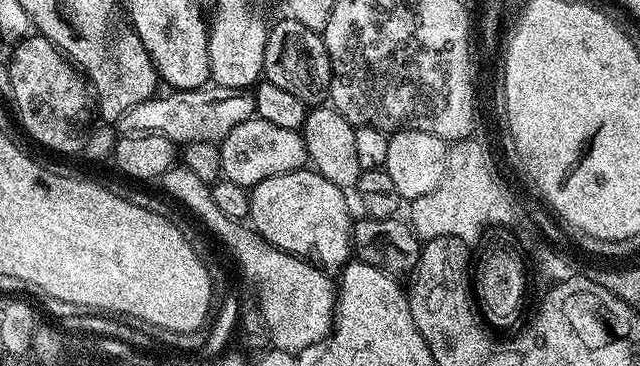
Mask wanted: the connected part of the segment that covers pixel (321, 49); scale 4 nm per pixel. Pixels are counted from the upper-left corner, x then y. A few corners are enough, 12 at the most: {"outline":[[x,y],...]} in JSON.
{"outline":[[286,16],[269,29],[264,80],[317,107],[333,68],[325,38]]}

